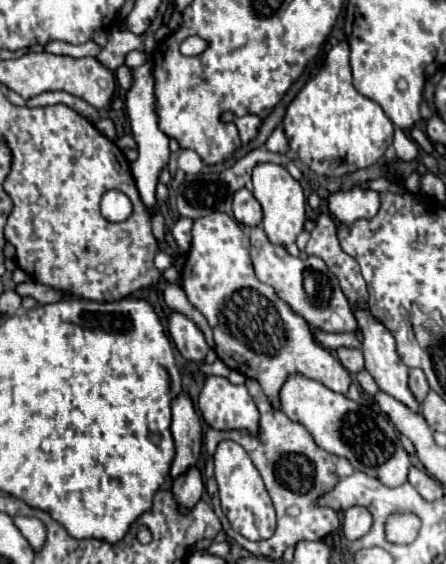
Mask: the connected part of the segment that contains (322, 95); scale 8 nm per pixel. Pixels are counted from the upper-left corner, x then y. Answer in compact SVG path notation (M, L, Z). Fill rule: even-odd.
M346 41L332 47L318 77L302 87L282 121L290 149L316 175L342 177L356 169L370 167L384 157L394 139L394 125L382 107L354 89L348 57L350 49Z

